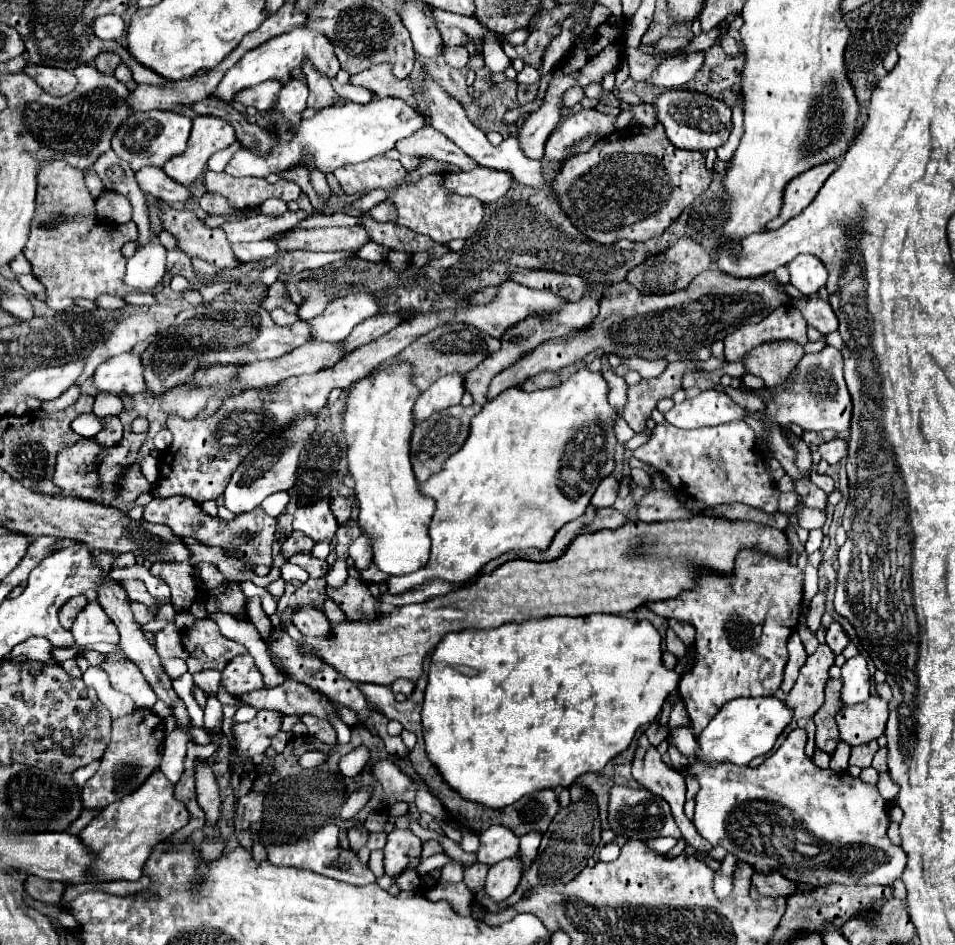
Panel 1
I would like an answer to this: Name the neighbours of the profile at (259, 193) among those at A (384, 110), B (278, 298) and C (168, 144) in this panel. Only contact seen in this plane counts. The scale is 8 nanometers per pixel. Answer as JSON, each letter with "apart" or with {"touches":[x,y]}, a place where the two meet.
{"A":{"touches":[243,176]},"B":"apart","C":"apart"}

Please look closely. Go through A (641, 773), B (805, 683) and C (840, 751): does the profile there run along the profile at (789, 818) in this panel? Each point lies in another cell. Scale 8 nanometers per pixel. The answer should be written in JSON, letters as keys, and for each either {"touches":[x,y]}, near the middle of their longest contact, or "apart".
{"A":{"touches":[698,832]},"B":{"touches":[805,742]},"C":{"touches":[837,770]}}

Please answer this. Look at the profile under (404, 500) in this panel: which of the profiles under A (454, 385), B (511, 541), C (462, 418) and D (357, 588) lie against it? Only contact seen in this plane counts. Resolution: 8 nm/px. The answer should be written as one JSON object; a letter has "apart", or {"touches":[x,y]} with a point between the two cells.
{"A":{"touches":[412,408]},"B":{"touches":[428,536]},"C":{"touches":[409,456]},"D":"apart"}

